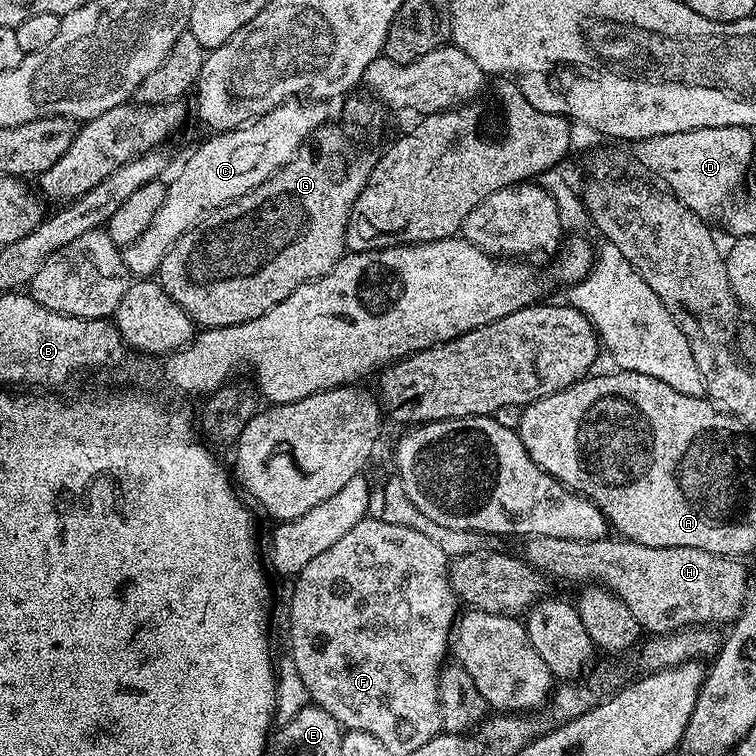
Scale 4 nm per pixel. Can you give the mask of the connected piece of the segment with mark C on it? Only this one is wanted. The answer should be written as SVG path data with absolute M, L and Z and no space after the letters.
M293 98L279 104L274 110L262 114L243 128L231 128L228 132L211 135L210 140L198 145L189 154L188 161L177 170L176 177L172 181L167 181L162 206L154 214L153 221L134 243L123 249L124 261L129 273L136 278L155 277L160 271L162 258L170 250L170 246L174 246L174 242L182 238L182 234L189 232L194 225L199 224L204 217L218 210L222 205L242 198L242 194L246 194L254 186L262 186L266 178L270 178L279 168L286 166L286 162L290 162L294 154L298 154L298 150L308 143L312 135L323 124L329 123L328 108L329 105L324 102L305 102L303 99Z

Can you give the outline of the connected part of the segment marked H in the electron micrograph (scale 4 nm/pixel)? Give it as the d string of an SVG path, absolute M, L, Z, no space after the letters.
M530 536L523 541L522 558L531 568L560 580L599 582L630 606L630 614L648 634L676 632L680 628L731 625L748 597L748 572L739 559L710 554L690 546L642 546L623 538L559 540Z

